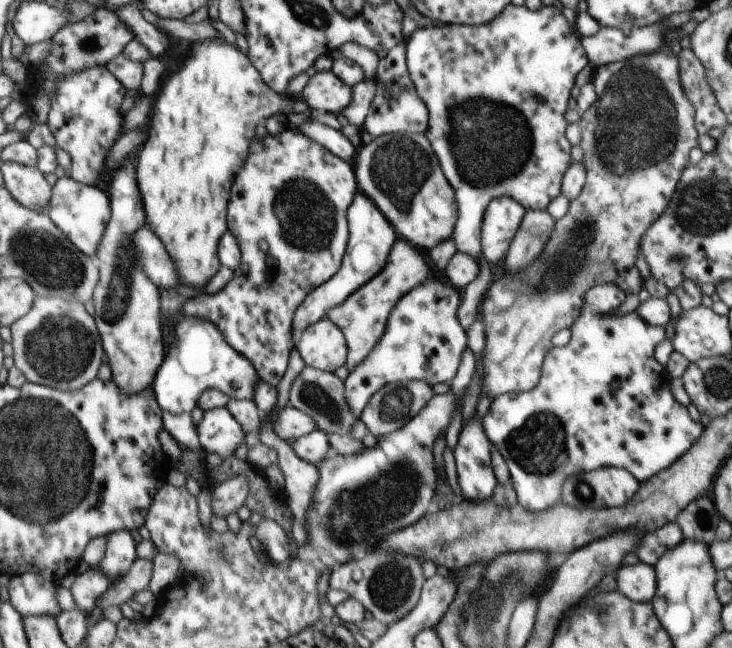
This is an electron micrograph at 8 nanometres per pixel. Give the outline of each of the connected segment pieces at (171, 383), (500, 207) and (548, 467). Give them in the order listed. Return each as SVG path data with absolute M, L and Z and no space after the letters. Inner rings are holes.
M183 315L177 323L174 324L174 340L166 344L168 352L164 355L164 360L156 372L154 380L154 396L161 408L163 428L167 430L178 442L181 450L194 450L194 452L203 453L198 438L197 426L192 420L192 410L197 406L198 399L204 390L214 388L227 394L230 399L254 400L254 388L256 382L260 382L256 370L248 362L248 358L236 352L222 336L222 332L208 320L202 318L192 318L192 316Z
M493 198L482 220L482 254L492 266L505 260L510 243L520 228L525 208L513 198Z
M596 284L588 289L585 294L584 304L580 310L578 318L570 328L570 340L566 346L552 347L546 354L542 363L541 375L538 384L529 391L510 392L497 395L491 402L490 408L485 416L482 417L482 428L488 437L488 440L494 445L498 452L504 457L506 466L508 466L511 483L517 494L517 502L522 508L531 511L548 510L550 506L558 504L562 500L562 484L570 474L580 474L580 472L593 471L604 467L620 467L632 473L640 483L650 480L658 472L666 470L672 466L683 454L686 454L692 445L700 438L705 429L703 424L698 424L690 418L688 409L678 403L670 392L671 376L654 358L656 346L666 338L666 329L661 326L652 326L644 322L636 311L630 314L620 314L619 306L626 300L624 290L620 290L616 284Z

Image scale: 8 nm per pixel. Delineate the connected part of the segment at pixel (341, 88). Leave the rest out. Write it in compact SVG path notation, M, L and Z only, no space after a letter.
M332 71L317 72L308 80L302 98L310 109L338 115L352 102L353 88Z

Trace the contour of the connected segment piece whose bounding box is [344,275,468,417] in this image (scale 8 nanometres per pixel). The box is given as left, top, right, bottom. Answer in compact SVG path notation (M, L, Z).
M433 275L394 305L378 344L344 381L356 416L360 416L370 398L388 383L422 380L429 385L450 384L468 348L468 336L456 316L461 298L460 290L446 286Z

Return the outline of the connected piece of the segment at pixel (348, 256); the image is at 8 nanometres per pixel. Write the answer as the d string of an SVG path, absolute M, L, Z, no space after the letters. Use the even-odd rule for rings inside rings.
M361 190L356 192L356 196L352 200L352 204L348 208L347 218L349 237L346 252L342 257L342 264L338 272L322 286L310 292L306 296L306 300L294 312L294 318L292 318L292 339L294 341L308 326L324 319L330 308L340 306L350 294L354 294L358 288L362 288L366 282L370 282L376 274L380 274L388 262L388 256L390 256L394 242L398 240L399 236L388 219L381 210L378 210L371 198L368 198Z

